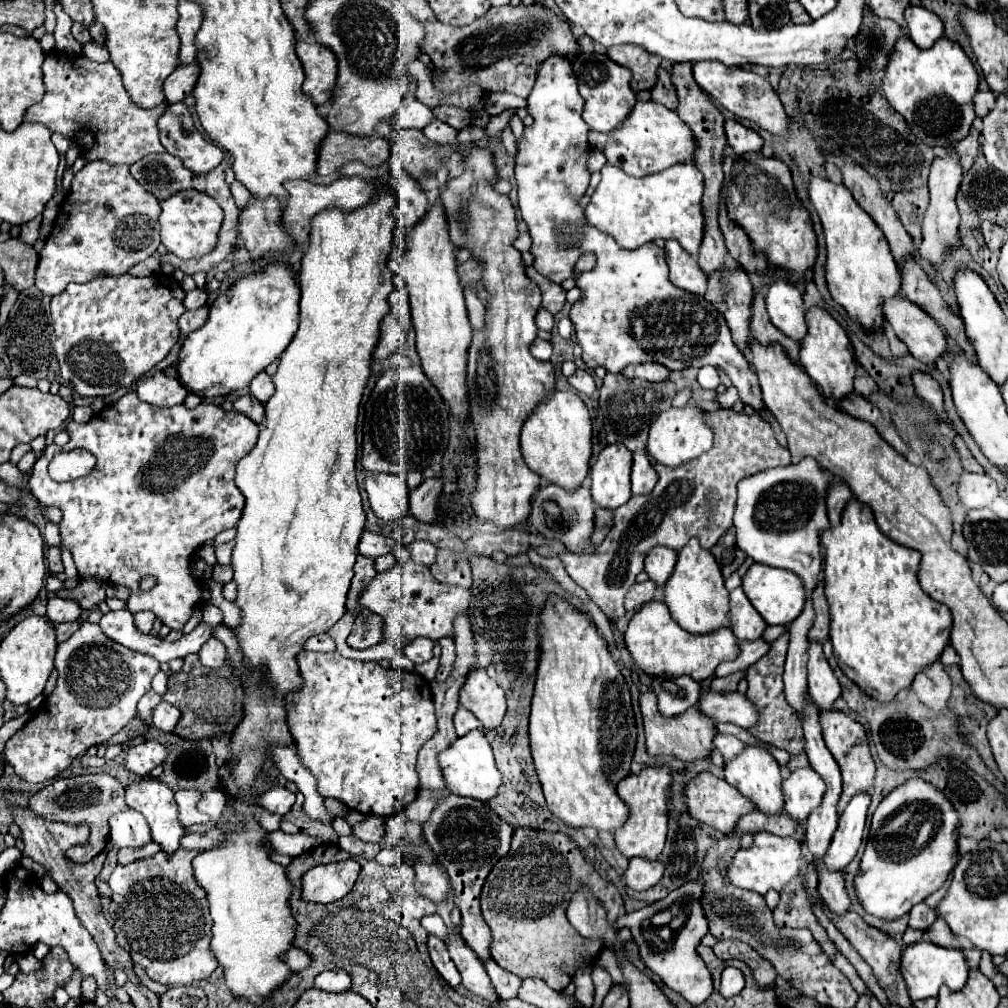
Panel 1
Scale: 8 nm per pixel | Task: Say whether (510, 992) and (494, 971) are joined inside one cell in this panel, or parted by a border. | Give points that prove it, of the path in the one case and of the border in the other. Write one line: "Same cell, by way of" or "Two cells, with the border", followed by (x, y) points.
Same cell, by way of (504, 989)

